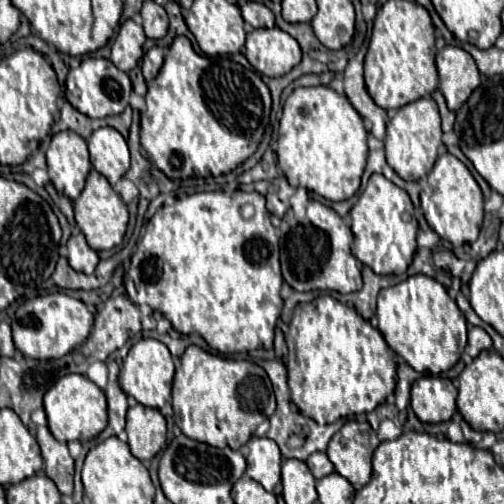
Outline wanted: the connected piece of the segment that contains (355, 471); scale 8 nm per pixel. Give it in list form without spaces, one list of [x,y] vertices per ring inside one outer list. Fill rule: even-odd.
[[[346,422],[328,444],[328,458],[336,472],[352,486],[368,484],[372,474],[372,454],[380,440],[368,422]]]

